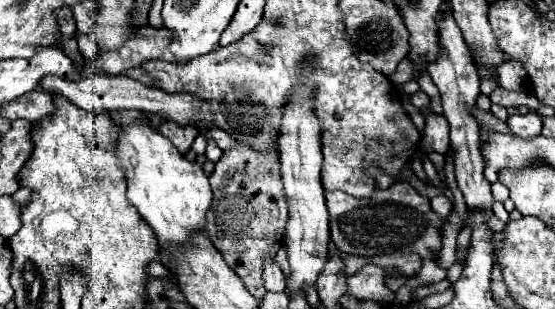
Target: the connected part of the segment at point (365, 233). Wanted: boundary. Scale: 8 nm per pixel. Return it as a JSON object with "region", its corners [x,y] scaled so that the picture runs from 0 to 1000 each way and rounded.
{"region":[[[714,586],[699,612],[677,618],[670,644],[641,644],[627,625],[616,618],[598,618],[587,625],[587,663],[595,689],[595,767],[598,786],[605,793],[609,812],[631,819],[631,825],[652,825],[652,832],[674,832],[674,825],[692,825],[692,819],[753,819],[760,832],[760,871],[757,871],[757,929],[768,929],[771,916],[793,916],[804,903],[804,877],[789,864],[789,819],[793,819],[793,748],[789,748],[789,715],[793,702],[778,683],[775,644],[760,638],[735,586]]]}

